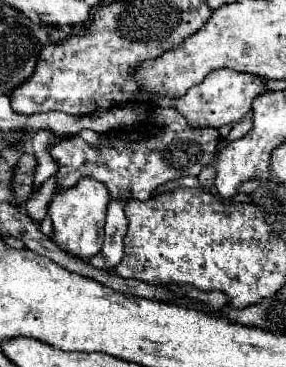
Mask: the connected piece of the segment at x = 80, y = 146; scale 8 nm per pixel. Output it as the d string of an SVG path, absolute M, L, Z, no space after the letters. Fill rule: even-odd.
M154 108L152 112L152 132L150 136L138 140L132 144L132 132L106 132L100 134L102 140L102 150L94 150L88 142L84 142L80 136L68 136L58 144L50 146L50 156L58 162L58 188L70 188L74 186L82 176L92 176L108 186L108 192L112 198L136 198L136 200L148 200L150 194L172 180L178 180L180 176L198 176L200 170L208 164L214 162L214 152L220 142L220 132L216 128L192 128L186 124L184 116L176 108Z

